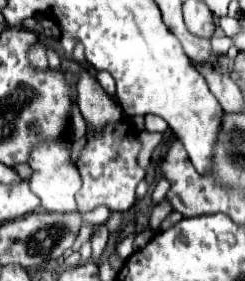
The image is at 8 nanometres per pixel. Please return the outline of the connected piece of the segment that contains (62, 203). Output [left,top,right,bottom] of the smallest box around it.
[29,140,81,212]

